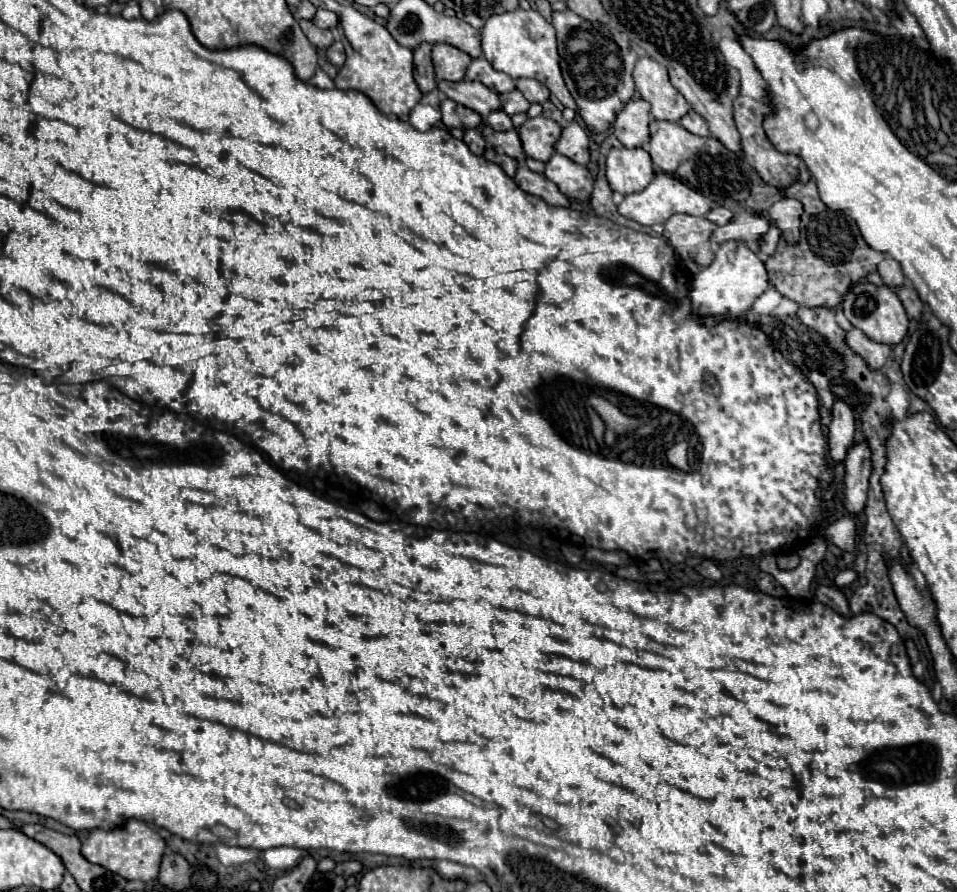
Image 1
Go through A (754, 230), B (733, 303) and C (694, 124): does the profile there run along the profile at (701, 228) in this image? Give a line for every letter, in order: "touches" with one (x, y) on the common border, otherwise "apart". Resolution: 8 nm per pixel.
A: touches (711, 235)
B: touches (711, 259)
C: apart

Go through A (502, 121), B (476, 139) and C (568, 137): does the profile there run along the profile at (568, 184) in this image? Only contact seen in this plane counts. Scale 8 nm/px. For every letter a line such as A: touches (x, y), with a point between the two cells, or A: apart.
A: apart
B: apart
C: touches (570, 158)

